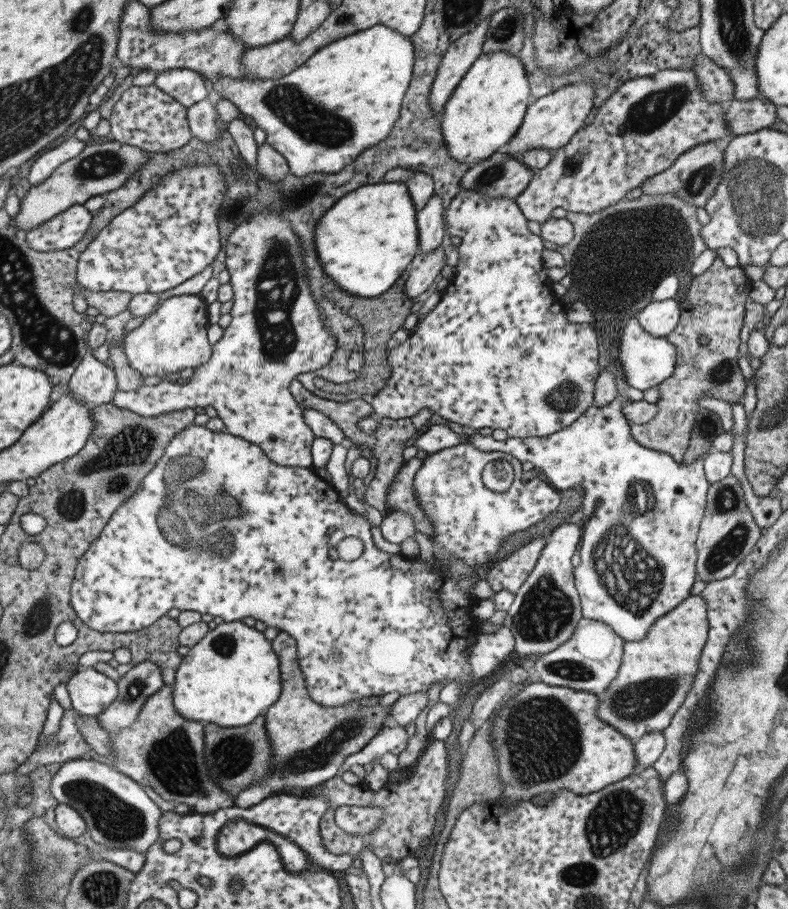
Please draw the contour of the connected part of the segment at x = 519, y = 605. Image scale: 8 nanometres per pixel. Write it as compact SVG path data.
M562 524L548 537L550 541L542 549L534 571L515 594L503 621L503 626L513 634L514 650L521 656L533 657L535 654L552 652L572 636L576 624L583 617L572 566L572 556L576 554L583 537L582 525Z

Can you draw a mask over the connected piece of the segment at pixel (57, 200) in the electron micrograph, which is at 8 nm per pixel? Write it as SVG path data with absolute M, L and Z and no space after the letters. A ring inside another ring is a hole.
M116 140L86 145L76 158L62 163L44 182L30 187L28 193L22 197L20 211L13 220L22 231L34 230L42 222L48 222L74 204L83 205L92 196L104 195L122 187L130 175L150 159L148 155L150 152L138 146L122 144Z

